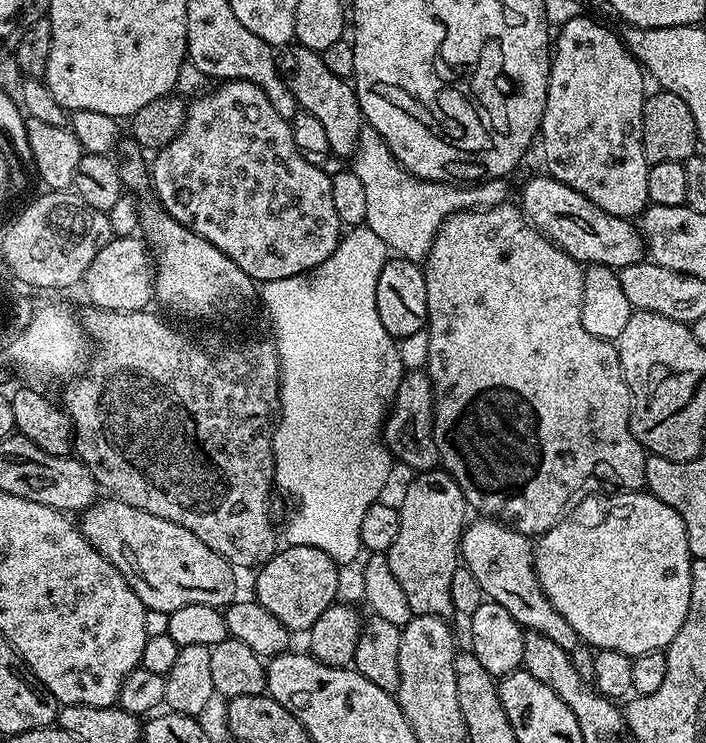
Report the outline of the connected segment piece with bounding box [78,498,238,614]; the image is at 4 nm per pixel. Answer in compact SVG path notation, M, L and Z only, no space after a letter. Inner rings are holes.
M100 498L84 509L78 520L78 527L88 539L89 546L105 556L118 570L118 574L122 574L122 578L130 582L130 590L134 590L134 594L142 598L149 613L167 614L174 610L182 610L182 606L203 604L223 609L237 599L237 573L232 565L226 558L222 558L222 554L210 550L210 546L206 546L202 538L194 538L194 534L190 534L186 526L166 522L166 518L158 518L158 514L146 514L146 510L138 510L115 498Z

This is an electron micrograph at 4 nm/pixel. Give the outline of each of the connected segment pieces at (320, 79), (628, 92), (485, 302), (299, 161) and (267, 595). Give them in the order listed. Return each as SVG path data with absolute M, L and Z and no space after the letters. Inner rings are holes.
M293 43L285 47L279 56L279 75L288 83L288 89L294 94L297 105L303 111L305 108L320 123L329 150L336 156L351 157L356 151L360 130L366 124L364 117L360 115L355 87L345 77L332 73L321 53L303 48L300 44Z
M587 14L570 18L570 22L559 25L557 32L548 70L548 97L538 133L539 143L544 143L547 175L578 190L594 206L602 206L606 214L639 217L650 203L646 190L649 162L642 146L646 73L624 40Z
M505 202L505 203L503 203L503 204L499 204L499 205L498 205L498 206L494 206L494 207L493 207L493 208L482 208L482 209L479 209L479 210L469 210L469 211L466 211L466 212L455 212L455 213L454 213L454 215L452 215L452 216L450 216L450 217L448 217L448 219L447 219L447 220L445 220L445 222L444 222L444 225L442 225L442 226L441 226L441 227L440 227L440 229L439 229L439 230L438 230L438 234L437 234L437 235L436 235L436 237L435 237L435 238L434 238L434 242L433 242L433 243L432 243L432 245L431 245L431 246L430 246L430 250L429 250L429 251L428 251L428 255L427 255L427 256L425 256L425 257L424 257L424 259L423 259L423 261L422 261L422 267L423 267L423 269L424 269L424 277L425 277L425 278L426 278L426 306L427 306L427 307L428 307L428 323L427 323L427 325L426 325L426 331L427 331L427 334L428 334L428 337L429 337L429 338L430 338L430 358L429 358L429 359L428 359L428 366L427 366L427 369L426 369L426 371L427 371L427 373L428 373L428 377L430 377L430 379L431 379L431 380L432 380L432 393L433 393L433 394L434 394L434 442L435 442L435 443L436 443L436 445L437 445L437 446L438 446L438 454L439 454L439 455L440 455L440 462L441 462L441 465L442 465L442 468L443 468L443 471L445 471L445 472L448 472L448 473L449 473L449 474L451 474L451 475L452 475L452 477L453 477L453 478L454 478L454 482L458 482L458 486L459 486L459 487L460 487L460 489L461 489L461 490L462 490L462 494L463 494L463 495L464 495L464 501L465 501L465 502L466 502L466 503L467 503L467 504L468 504L468 507L469 507L469 509L472 509L472 510L475 510L475 511L476 511L476 508L477 508L477 510L478 510L478 511L480 511L480 512L477 512L477 513L479 513L479 515L480 515L480 516L481 516L481 517L484 517L484 518L495 518L495 519L497 519L497 520L499 520L499 521L500 521L500 523L502 523L502 524L506 524L506 525L508 525L508 527L509 527L509 528L513 528L513 529L514 529L514 530L515 530L515 531L516 531L516 532L521 532L521 533L522 533L522 534L523 534L523 535L524 535L524 536L527 536L527 537L529 537L529 538L539 538L539 537L541 537L541 536L543 536L543 535L544 535L544 533L546 533L546 532L549 532L549 531L550 531L550 529L551 529L551 528L552 528L552 527L554 527L554 526L555 526L555 524L557 524L557 523L558 523L558 522L559 522L559 521L560 521L560 520L561 520L561 518L562 518L562 517L564 517L564 515L566 515L566 513L567 513L567 512L568 512L568 511L569 511L569 508L570 508L570 506L572 506L572 505L575 505L575 504L576 504L576 503L577 503L577 500L578 500L578 498L580 498L580 497L583 497L583 496L584 496L584 495L585 495L585 494L588 494L588 493L592 493L592 494L596 494L596 493L599 493L599 492L600 492L600 491L601 491L601 490L608 490L608 489L604 489L604 488L616 488L616 489L615 489L615 490L623 490L623 491L626 491L626 492L638 492L638 491L641 491L641 489L643 489L643 488L644 488L644 487L645 487L645 482L644 482L644 462L645 462L645 459L646 459L646 453L645 453L645 450L644 450L644 447L642 447L642 446L641 446L641 445L640 445L640 443L639 443L639 442L638 442L638 438L637 438L637 437L636 437L636 436L635 436L635 435L634 435L634 433L632 433L632 395L631 395L631 394L630 394L630 390L629 390L629 389L628 389L628 387L627 387L627 386L626 386L626 378L625 378L625 377L624 377L624 371L623 371L623 370L622 370L622 366L621 366L621 365L620 365L620 356L619 356L619 354L618 354L618 353L617 353L617 352L616 352L616 345L615 345L615 343L613 343L613 341L610 341L610 340L603 340L603 339L602 339L602 338L594 338L594 334L590 334L590 333L588 333L588 332L587 332L587 331L586 331L586 326L582 326L582 286L583 286L583 285L584 285L584 268L583 268L583 267L582 267L582 264L581 264L581 261L578 261L578 260L575 260L575 259L574 259L574 258L570 258L570 254L566 254L566 253L565 253L565 252L564 252L564 251L562 251L562 249L560 249L560 247L558 247L558 246L557 246L557 244L556 244L556 243L555 243L555 242L553 242L553 241L552 241L552 240L548 240L548 239L547 239L547 238L545 238L545 236L544 236L544 235L543 235L543 234L541 234L541 233L540 233L540 231L538 231L538 229L536 229L536 228L535 228L535 227L534 227L534 226L533 226L533 225L532 225L532 224L530 224L530 223L528 223L528 217L527 217L527 216L525 216L525 215L524 215L524 213L523 213L523 211L521 211L521 209L520 209L520 208L519 208L519 207L517 207L517 205L516 205L516 208L515 208L515 206L514 206L514 205L512 205L512 202Z
M225 80L215 85L213 92L200 96L196 101L188 104L188 117L174 142L170 142L165 148L155 153L156 161L150 164L150 184L156 188L155 199L164 211L169 212L182 226L186 226L194 234L206 238L222 254L226 254L231 260L250 277L253 282L265 280L277 280L278 278L290 278L291 276L303 276L317 268L340 245L342 231L340 232L340 212L336 209L336 196L332 193L332 180L316 164L311 164L300 153L296 140L292 137L292 124L280 117L278 110L270 106L270 98L260 89L259 84L252 80Z
M288 544L281 547L267 562L260 565L255 576L254 599L256 603L261 604L270 614L274 614L274 618L278 618L278 622L282 622L282 626L286 626L289 633L292 634L307 633L308 629L314 626L314 622L318 622L318 618L322 618L322 610L326 610L338 600L336 596L338 594L339 567L334 562L334 558L330 558L330 554L326 554L314 546Z

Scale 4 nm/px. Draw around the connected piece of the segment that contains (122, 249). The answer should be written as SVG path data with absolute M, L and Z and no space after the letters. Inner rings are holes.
M139 235L113 236L86 270L82 288L88 291L93 309L106 312L143 312L153 303L156 287L154 257Z

